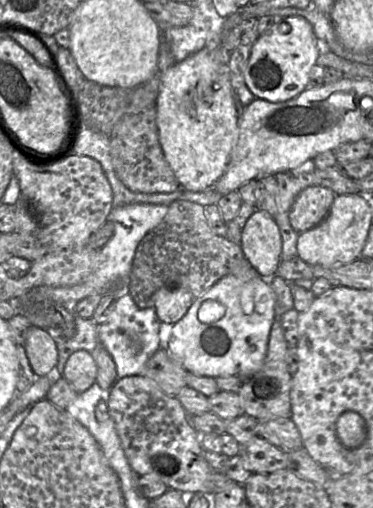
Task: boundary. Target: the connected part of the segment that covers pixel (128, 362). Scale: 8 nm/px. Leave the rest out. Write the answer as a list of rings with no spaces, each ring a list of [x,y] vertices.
[[[127,292],[113,295],[117,296],[114,309],[105,322],[97,325],[98,339],[112,356],[118,379],[143,374],[148,360],[160,348],[161,322],[154,307],[139,308]]]

